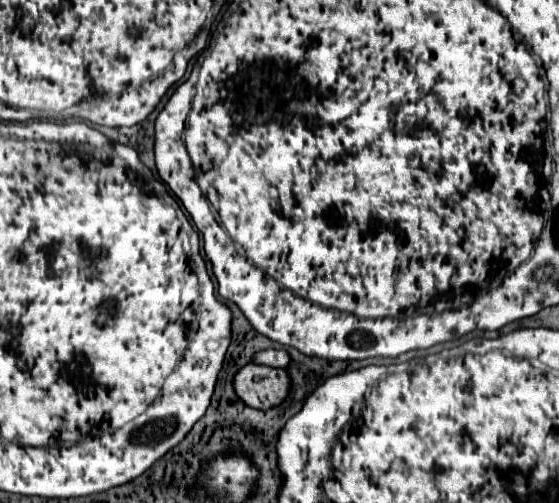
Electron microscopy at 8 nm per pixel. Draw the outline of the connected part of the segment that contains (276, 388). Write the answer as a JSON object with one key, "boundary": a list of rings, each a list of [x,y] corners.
{"boundary":[[[246,364],[234,378],[234,390],[252,408],[268,410],[284,402],[290,392],[290,376],[282,368]]]}

